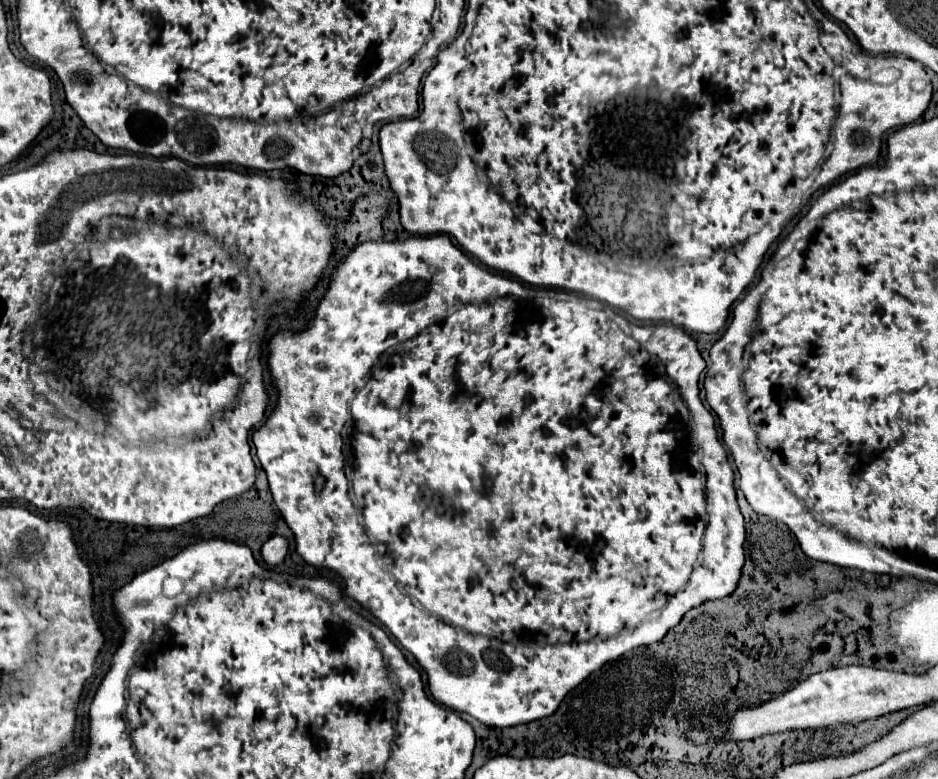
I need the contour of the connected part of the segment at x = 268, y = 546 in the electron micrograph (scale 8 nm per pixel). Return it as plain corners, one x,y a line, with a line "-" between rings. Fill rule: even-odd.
272,536
262,546
262,558
268,566
278,566
286,554
288,554
288,540
284,536

